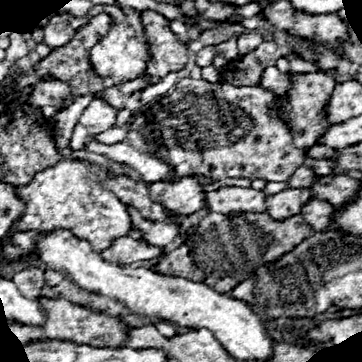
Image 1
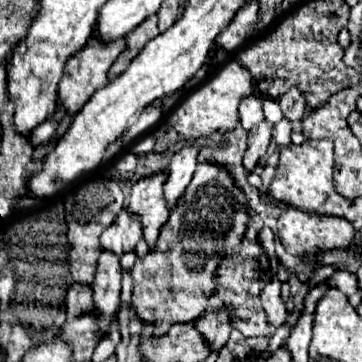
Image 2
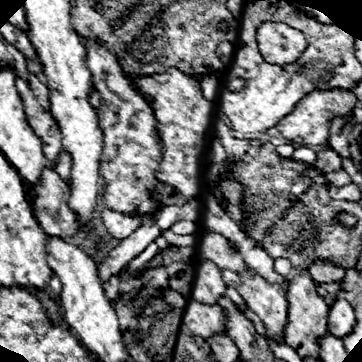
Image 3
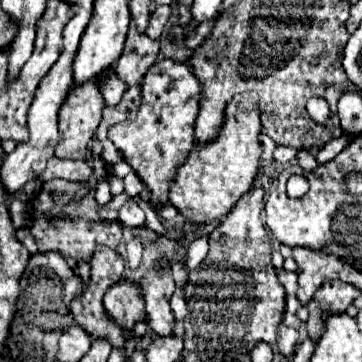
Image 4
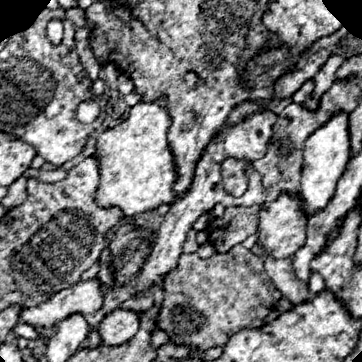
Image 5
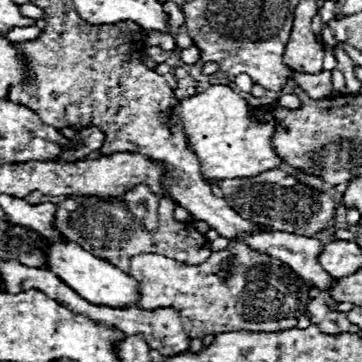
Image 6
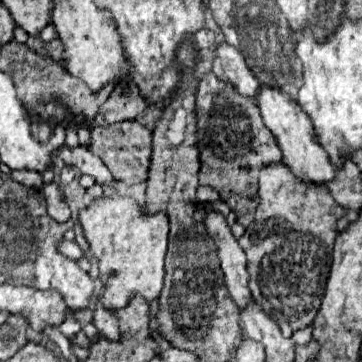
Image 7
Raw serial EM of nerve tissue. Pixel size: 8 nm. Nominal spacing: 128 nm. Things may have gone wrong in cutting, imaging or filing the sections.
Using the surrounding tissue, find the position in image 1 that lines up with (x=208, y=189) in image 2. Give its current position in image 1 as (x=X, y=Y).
(x=186, y=138)

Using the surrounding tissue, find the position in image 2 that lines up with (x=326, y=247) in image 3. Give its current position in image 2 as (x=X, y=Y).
(x=223, y=344)

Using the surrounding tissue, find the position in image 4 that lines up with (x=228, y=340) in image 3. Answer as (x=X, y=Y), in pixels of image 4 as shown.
(x=91, y=325)

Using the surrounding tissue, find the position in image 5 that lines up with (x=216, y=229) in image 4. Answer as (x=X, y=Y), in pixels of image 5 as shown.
(x=121, y=190)

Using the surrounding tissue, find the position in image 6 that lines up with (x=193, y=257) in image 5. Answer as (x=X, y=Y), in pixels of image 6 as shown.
(x=221, y=247)

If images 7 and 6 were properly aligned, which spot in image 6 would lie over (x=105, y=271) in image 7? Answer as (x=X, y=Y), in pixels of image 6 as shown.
(x=275, y=112)

